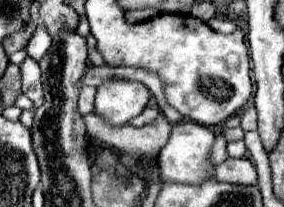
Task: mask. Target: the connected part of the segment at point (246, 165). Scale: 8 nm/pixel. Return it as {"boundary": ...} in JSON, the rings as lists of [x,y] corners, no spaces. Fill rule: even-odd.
{"boundary":[[[229,158],[213,168],[213,176],[217,182],[231,184],[257,184],[257,172],[251,160],[247,158]]]}

